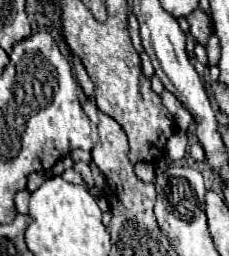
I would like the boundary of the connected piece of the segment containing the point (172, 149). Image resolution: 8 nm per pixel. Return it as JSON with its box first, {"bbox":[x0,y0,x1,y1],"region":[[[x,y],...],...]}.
{"bbox":[165,129,188,160],"region":[[[178,129],[166,143],[165,153],[170,160],[182,159],[186,154],[188,141],[186,132]]]}

